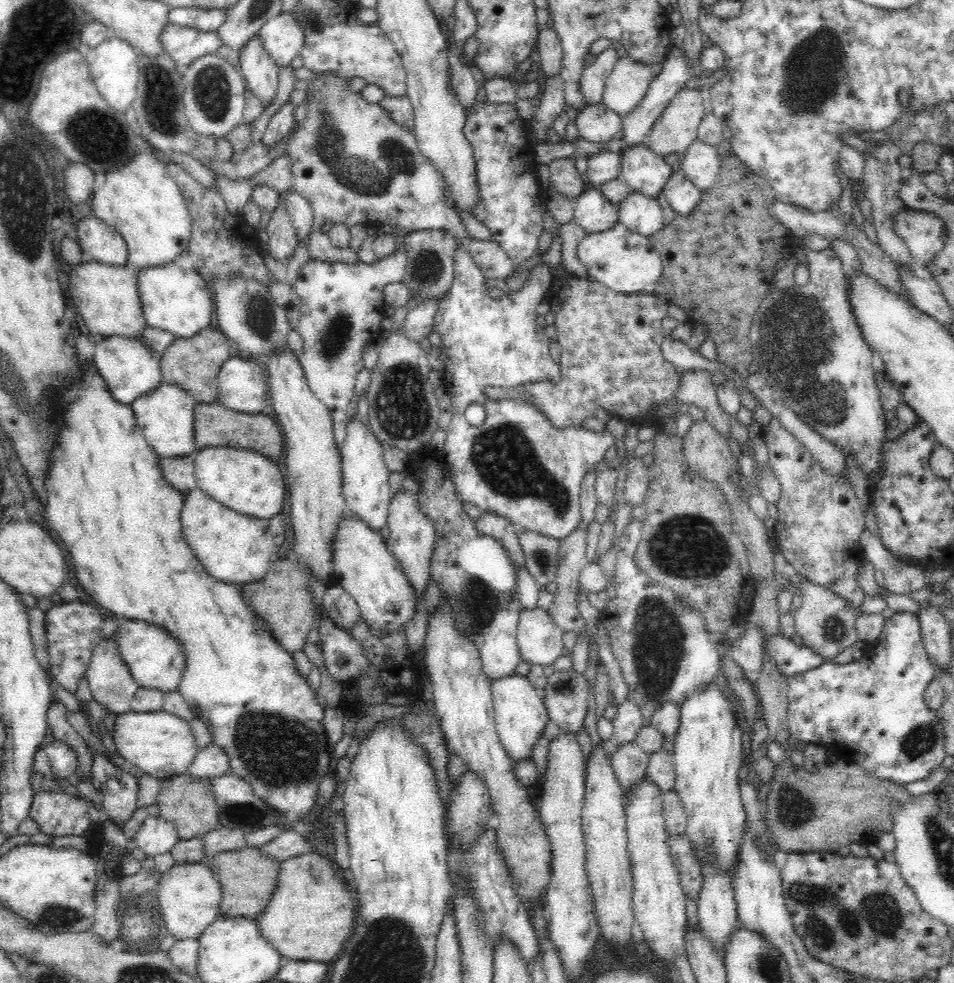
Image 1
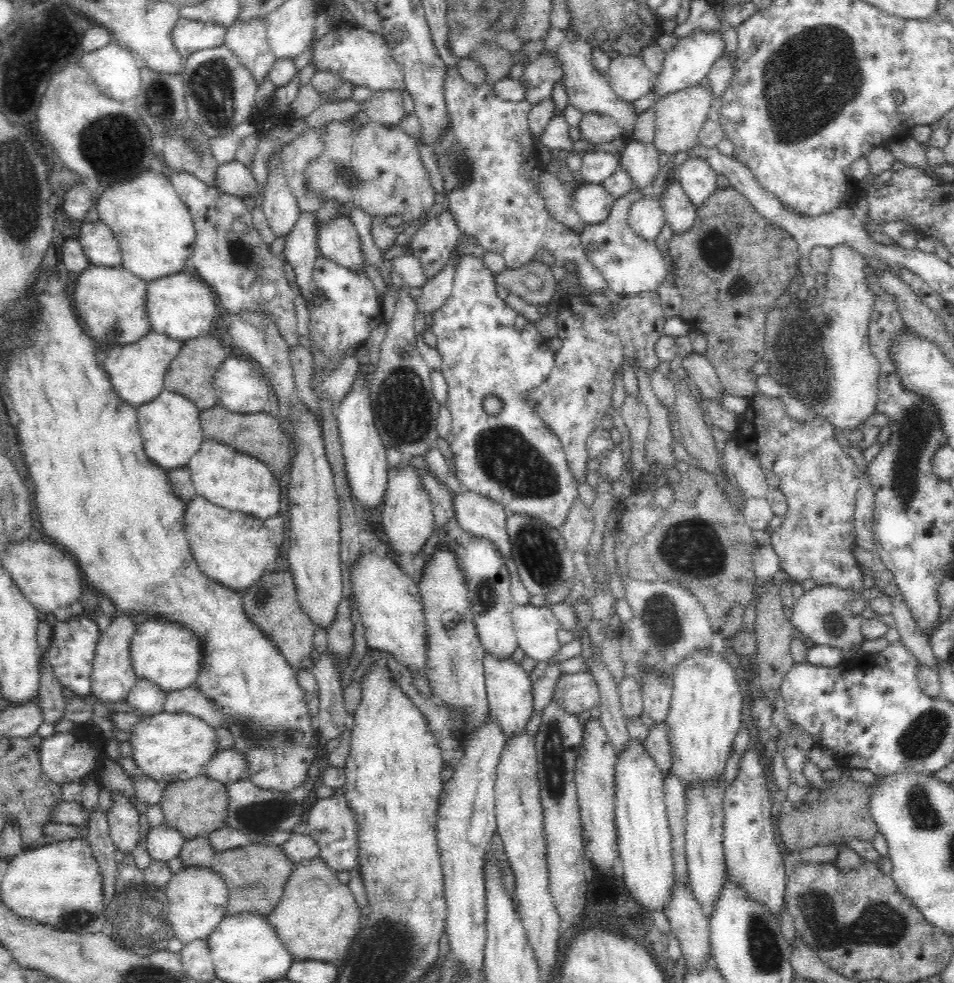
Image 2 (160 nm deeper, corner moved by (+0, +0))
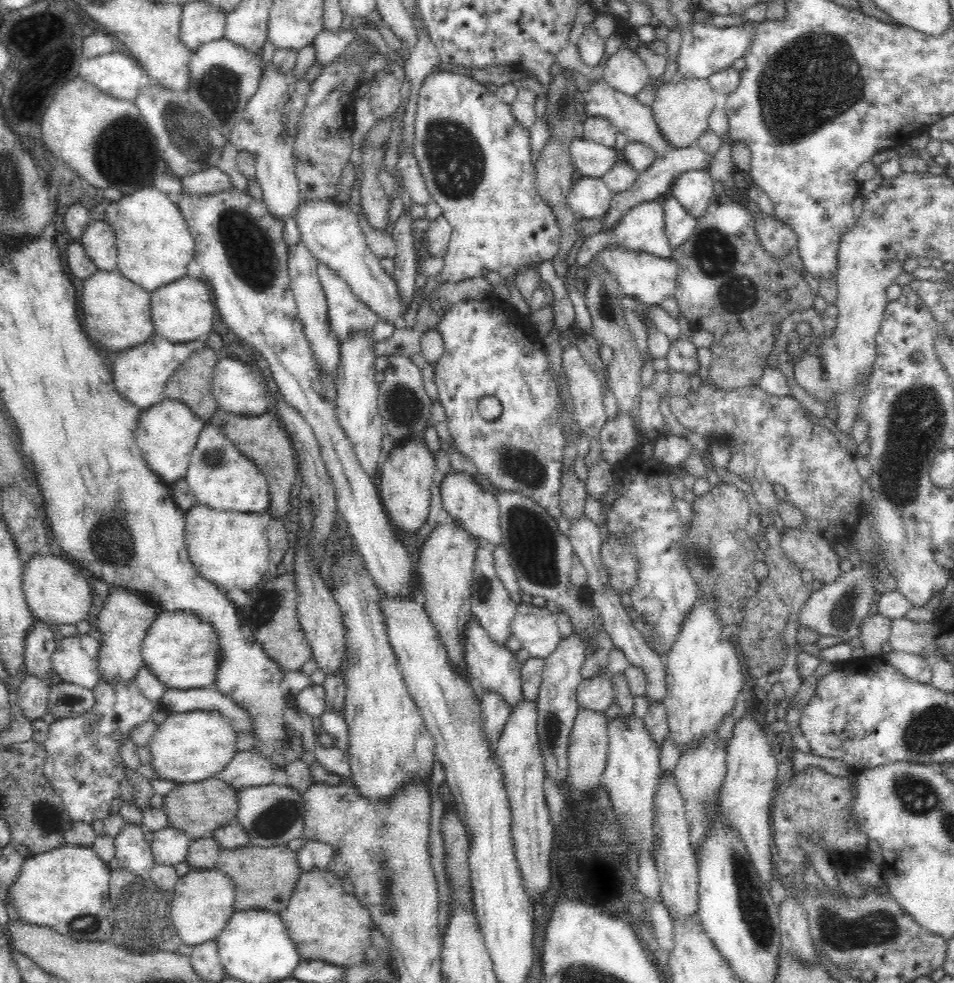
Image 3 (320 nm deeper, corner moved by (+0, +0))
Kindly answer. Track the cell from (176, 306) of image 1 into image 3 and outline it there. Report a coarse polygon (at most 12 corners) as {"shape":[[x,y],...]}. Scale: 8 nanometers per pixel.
{"shape":[[184,275],[151,292],[155,334],[176,344],[214,330],[208,284]]}

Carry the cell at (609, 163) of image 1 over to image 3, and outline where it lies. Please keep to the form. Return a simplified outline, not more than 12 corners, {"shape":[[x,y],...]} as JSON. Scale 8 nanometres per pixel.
{"shape":[[580,137],[569,153],[576,174],[600,178],[621,156]]}

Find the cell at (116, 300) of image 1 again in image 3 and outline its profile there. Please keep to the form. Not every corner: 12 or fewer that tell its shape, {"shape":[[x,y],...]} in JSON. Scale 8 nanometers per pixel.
{"shape":[[118,270],[84,279],[83,331],[110,355],[155,334],[151,293]]}

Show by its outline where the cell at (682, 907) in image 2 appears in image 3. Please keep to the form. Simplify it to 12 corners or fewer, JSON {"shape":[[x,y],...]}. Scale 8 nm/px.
{"shape":[[674,771],[652,792],[652,854],[674,918],[698,910],[695,848]]}

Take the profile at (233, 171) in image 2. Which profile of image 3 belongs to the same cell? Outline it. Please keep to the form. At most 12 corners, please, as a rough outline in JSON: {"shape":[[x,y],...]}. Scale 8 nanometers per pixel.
{"shape":[[216,166],[180,177],[182,195],[191,198],[233,188]]}

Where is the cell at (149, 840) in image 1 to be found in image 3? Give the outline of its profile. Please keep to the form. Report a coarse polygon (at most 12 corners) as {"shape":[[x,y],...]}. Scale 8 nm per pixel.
{"shape":[[168,825],[153,833],[156,865],[184,862],[191,838]]}

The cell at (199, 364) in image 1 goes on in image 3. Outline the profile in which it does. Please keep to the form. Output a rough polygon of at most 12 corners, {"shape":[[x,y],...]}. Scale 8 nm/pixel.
{"shape":[[192,354],[168,379],[164,397],[208,421],[218,409],[211,391],[218,359]]}

